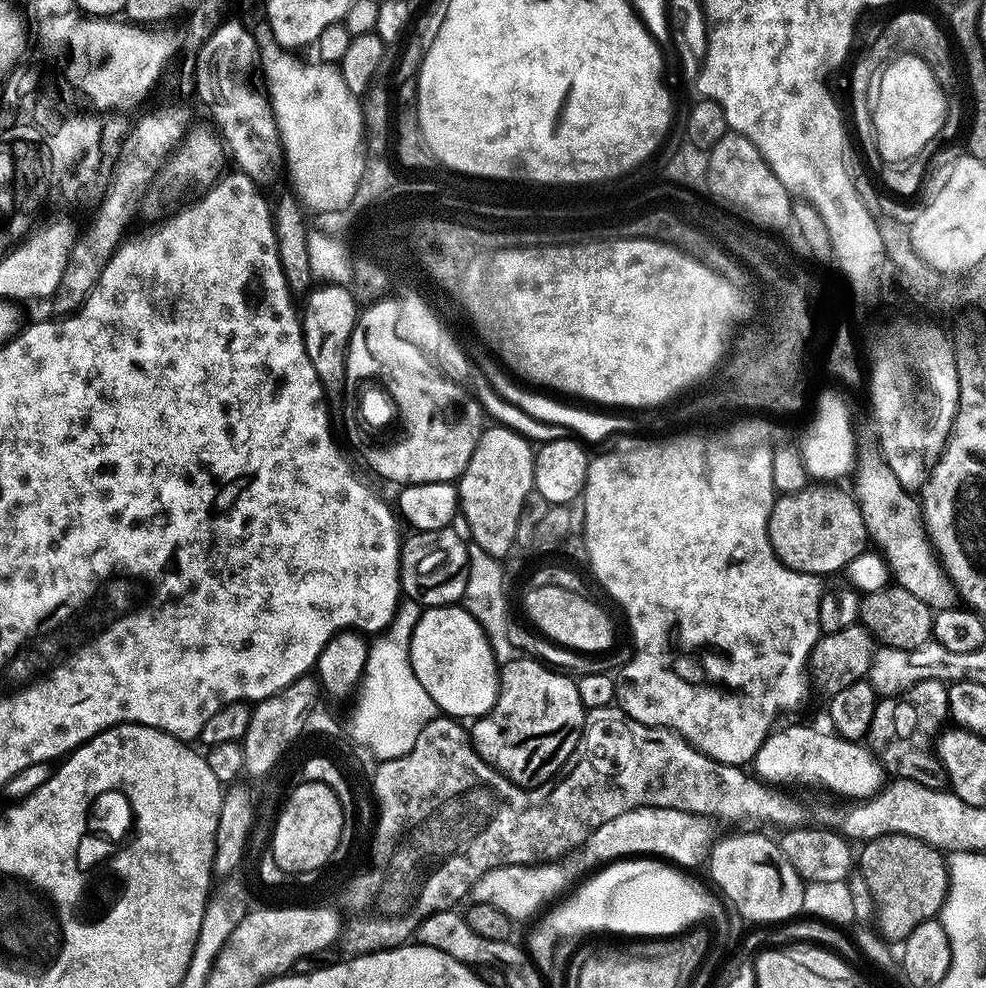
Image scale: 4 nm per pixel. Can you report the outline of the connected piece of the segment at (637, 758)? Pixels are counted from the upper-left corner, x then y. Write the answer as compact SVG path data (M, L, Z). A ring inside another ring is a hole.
M609 706L607 708L590 708L587 709L590 714L590 720L584 720L583 732L588 735L588 752L596 752L596 760L584 760L584 762L573 761L572 769L562 780L555 779L553 782L545 782L537 784L535 788L521 788L519 784L513 780L507 780L497 768L487 764L479 754L476 753L476 747L472 744L472 738L467 727L464 728L459 719L443 714L437 715L435 720L431 720L422 730L422 734L418 734L418 742L414 742L412 749L406 754L402 754L402 758L394 758L393 760L381 760L375 765L372 773L372 790L374 793L375 803L384 800L384 824L380 825L380 852L376 852L376 860L380 860L380 864L376 864L376 872L372 872L372 876L364 876L364 880L360 880L360 896L352 901L353 912L350 913L344 928L342 929L342 940L350 940L350 947L347 951L354 954L354 946L356 946L356 954L367 954L370 952L382 952L386 948L401 947L415 937L416 927L422 923L430 914L435 912L447 912L460 899L469 895L470 889L474 881L482 874L486 874L486 870L494 870L498 866L514 866L515 864L534 864L540 861L556 862L568 855L570 852L576 851L581 844L586 842L586 838L594 830L598 830L598 826L602 826L602 822L610 822L610 818L618 818L618 814L626 814L626 810L638 810L639 808L673 808L674 810L682 810L689 812L695 816L705 818L715 818L720 820L772 820L776 816L777 829L787 830L790 828L801 827L805 823L804 808L798 801L788 797L781 796L780 791L773 790L759 779L750 777L744 773L737 765L719 764L716 760L711 760L704 752L699 752L694 745L689 744L683 736L679 736L676 732L671 732L668 728L655 728L654 726L646 726L642 722L634 722L634 718L630 718L620 709L619 706Z

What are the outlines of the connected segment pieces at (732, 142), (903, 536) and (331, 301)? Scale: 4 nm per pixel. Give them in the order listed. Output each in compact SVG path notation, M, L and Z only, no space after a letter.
M726 134L712 147L707 155L712 164L712 185L716 187L716 192L720 192L720 196L728 196L728 200L740 204L743 215L745 217L749 216L753 220L753 225L764 230L777 230L776 228L784 228L787 224L791 225L793 223L793 197L790 195L788 188L782 186L780 179L769 170L768 163L758 154L754 144L747 140L746 137Z
M861 447L858 456L859 462L854 472L854 499L860 505L864 525L868 528L871 539L874 542L876 540L876 546L882 549L882 555L895 583L922 598L922 602L926 602L933 610L953 607L958 600L956 585L940 563L932 541L924 531L921 501L904 488L894 470L884 460L879 447Z
M321 283L321 288L316 288L304 300L302 315L300 316L300 328L304 331L304 349L314 362L314 370L325 393L329 397L336 396L343 388L346 388L344 376L344 362L348 339L358 317L356 300L351 296L349 289L342 284Z

